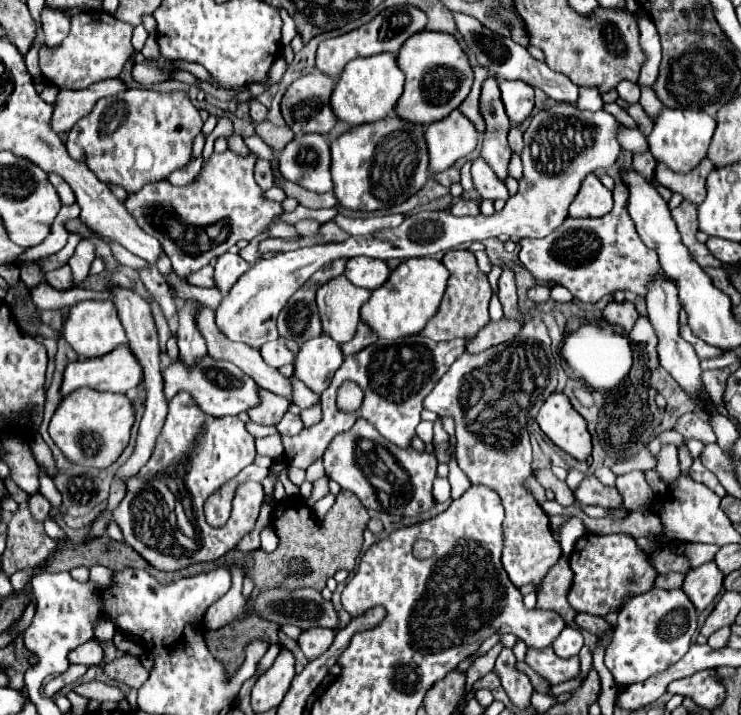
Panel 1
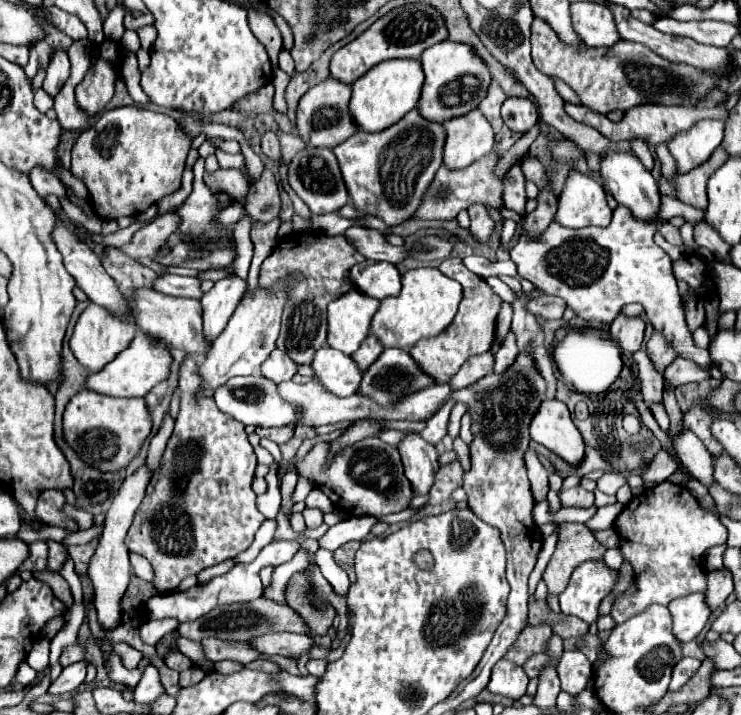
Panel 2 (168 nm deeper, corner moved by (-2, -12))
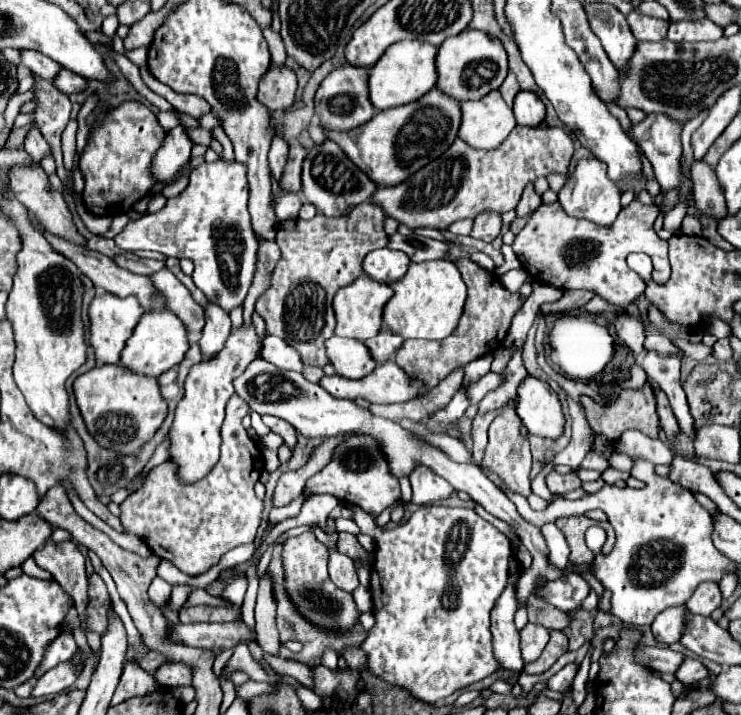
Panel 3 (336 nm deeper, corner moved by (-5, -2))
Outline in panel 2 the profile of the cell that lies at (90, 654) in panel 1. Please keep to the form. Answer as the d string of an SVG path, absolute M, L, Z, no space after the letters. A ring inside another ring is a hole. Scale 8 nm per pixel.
M75 662L67 668L63 668L63 672L59 674L59 678L55 682L51 682L49 686L49 694L59 696L65 692L73 692L75 688L79 688L85 680L85 670L87 670L87 662Z

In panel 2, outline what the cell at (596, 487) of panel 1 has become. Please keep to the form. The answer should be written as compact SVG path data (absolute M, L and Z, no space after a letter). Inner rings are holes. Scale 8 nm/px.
M577 486L577 488L571 488L571 490L559 492L559 500L561 500L563 506L589 508L589 506L593 506L595 496L593 496L593 492L587 492L587 490L583 490L581 486Z

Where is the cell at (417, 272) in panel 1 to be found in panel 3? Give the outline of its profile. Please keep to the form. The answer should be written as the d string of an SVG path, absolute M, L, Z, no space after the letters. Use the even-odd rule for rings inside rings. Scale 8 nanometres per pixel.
M432 260L410 264L406 276L392 284L394 296L384 306L384 322L390 332L420 332L420 338L442 340L450 336L462 316L466 300L466 284L458 268L450 260Z

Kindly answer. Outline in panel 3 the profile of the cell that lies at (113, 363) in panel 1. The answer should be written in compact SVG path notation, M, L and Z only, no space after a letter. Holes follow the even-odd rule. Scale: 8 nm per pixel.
M160 310L160 314L146 312L142 316L142 322L138 322L138 330L134 330L134 338L130 338L130 342L126 342L126 350L122 350L118 364L122 368L126 368L128 372L158 378L166 370L178 366L182 362L186 350L188 350L186 328L178 316L170 314L170 310Z

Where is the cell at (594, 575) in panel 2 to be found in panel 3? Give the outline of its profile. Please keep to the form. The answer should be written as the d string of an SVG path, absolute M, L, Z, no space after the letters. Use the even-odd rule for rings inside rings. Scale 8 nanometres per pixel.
M570 572L564 578L558 578L554 582L548 582L546 588L540 592L552 606L572 612L582 606L586 596L590 594L590 584L584 580L582 574Z

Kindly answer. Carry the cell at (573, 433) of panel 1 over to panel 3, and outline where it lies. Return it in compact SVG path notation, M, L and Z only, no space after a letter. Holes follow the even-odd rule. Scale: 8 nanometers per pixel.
M524 378L518 386L518 416L530 434L558 440L564 434L564 412L558 394L548 382Z

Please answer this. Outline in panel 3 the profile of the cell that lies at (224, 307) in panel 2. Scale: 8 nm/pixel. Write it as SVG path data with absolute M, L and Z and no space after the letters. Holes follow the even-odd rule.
M208 302L206 304L206 326L198 342L204 358L210 358L212 354L218 354L218 350L222 350L224 340L230 334L230 328L232 328L232 322L230 322L228 312L222 310L216 302Z

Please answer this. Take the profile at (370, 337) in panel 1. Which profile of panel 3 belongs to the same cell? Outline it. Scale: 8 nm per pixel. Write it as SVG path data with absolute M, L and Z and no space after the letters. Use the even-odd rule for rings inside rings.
M382 328L380 334L376 334L374 338L366 340L364 344L368 346L372 358L378 362L378 364L384 364L388 358L394 356L394 352L402 346L404 338L398 336L398 334L392 334L388 328Z

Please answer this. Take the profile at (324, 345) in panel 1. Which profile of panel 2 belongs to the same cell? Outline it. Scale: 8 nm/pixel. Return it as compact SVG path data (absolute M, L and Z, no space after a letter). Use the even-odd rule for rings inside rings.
M329 346L317 350L313 360L313 370L315 378L335 396L355 394L363 378L363 372L359 372L359 366L351 356L333 350Z

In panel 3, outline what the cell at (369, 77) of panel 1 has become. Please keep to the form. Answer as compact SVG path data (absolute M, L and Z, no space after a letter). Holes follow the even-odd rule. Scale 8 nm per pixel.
M396 42L382 54L374 68L370 68L370 102L376 110L396 108L402 104L410 104L424 96L436 84L436 66L434 66L436 48L426 42Z

